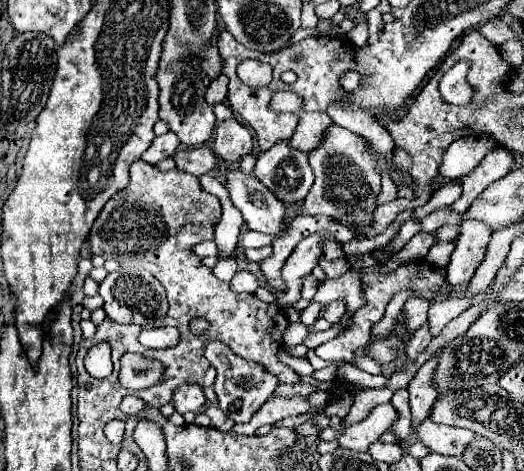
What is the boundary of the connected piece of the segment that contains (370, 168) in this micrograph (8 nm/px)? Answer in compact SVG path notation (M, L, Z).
M333 123L325 129L321 145L309 151L309 165L315 173L315 183L301 203L299 215L329 215L355 233L365 233L373 225L373 211L381 191L383 173L379 169L389 173L389 161L375 153L365 137Z

